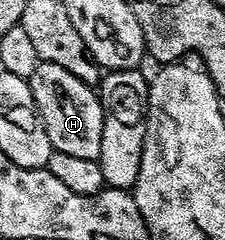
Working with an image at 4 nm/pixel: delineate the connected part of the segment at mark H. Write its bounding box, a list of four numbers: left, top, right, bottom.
[29,62,103,159]

